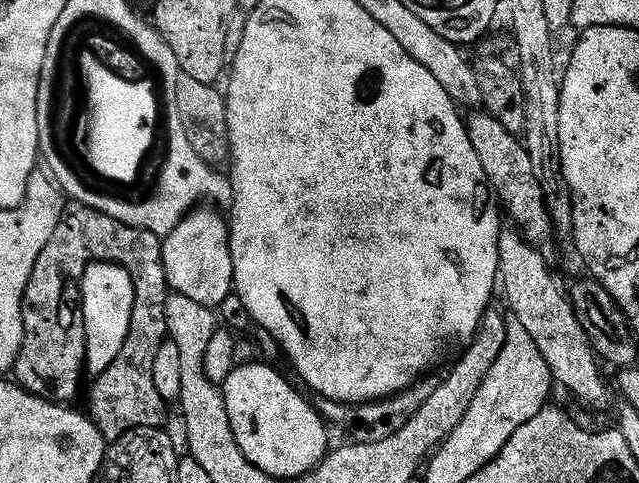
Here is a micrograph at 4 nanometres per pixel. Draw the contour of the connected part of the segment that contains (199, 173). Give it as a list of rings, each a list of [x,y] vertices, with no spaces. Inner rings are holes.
[[[175,126],[172,129],[172,162],[168,162],[168,170],[164,173],[164,186],[160,190],[160,198],[156,202],[148,202],[148,206],[140,206],[137,210],[128,210],[128,226],[135,230],[145,230],[157,236],[167,236],[178,228],[178,224],[199,207],[203,198],[217,202],[217,207],[228,208],[232,205],[232,183],[227,177],[220,175],[219,169],[208,166],[190,148],[190,140],[186,140],[186,128]]]

